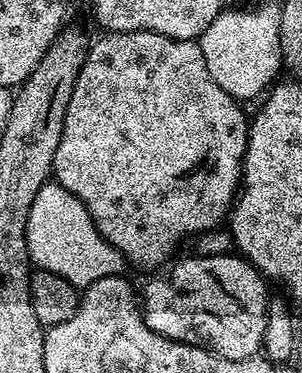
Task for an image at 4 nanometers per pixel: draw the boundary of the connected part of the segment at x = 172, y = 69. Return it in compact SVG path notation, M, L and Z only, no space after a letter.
M139 29L133 33L105 32L91 42L86 59L82 63L82 71L74 83L74 91L70 95L70 103L66 107L66 119L62 127L62 139L58 143L58 151L54 155L52 171L55 184L60 185L72 196L76 196L88 209L97 231L129 262L141 265L144 269L152 269L160 265L176 249L176 244L183 237L195 238L197 234L215 230L220 220L229 216L230 210L238 196L242 185L244 152L248 146L249 118L244 118L241 106L235 97L230 96L206 71L206 59L202 55L196 41L179 41L161 33L153 33L151 29Z

